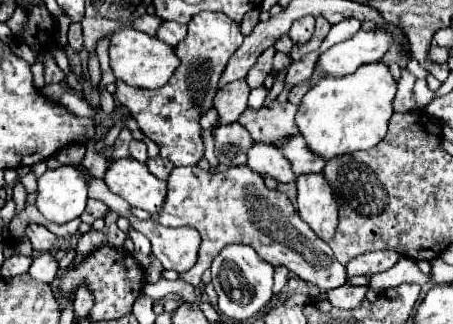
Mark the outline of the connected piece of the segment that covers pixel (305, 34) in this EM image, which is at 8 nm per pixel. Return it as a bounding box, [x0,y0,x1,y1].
[288,17,314,45]

